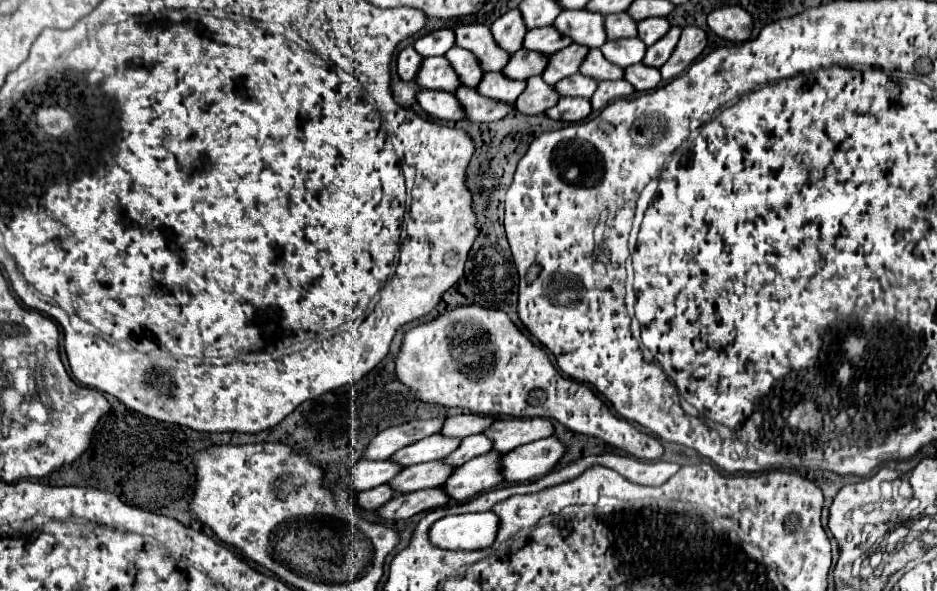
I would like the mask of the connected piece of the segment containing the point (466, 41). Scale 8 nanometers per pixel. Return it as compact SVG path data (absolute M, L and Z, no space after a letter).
M466 24L466 26L458 26L454 32L456 32L456 46L474 52L486 72L502 70L508 64L510 54L500 46L496 46L496 40L492 38L488 26Z

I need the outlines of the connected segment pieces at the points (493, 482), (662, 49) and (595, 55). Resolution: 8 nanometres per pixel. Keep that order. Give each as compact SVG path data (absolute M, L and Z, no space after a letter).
M492 450L488 454L472 458L464 466L458 466L444 484L450 498L456 502L462 502L502 484L504 482L504 474L500 466L502 456L504 452Z
M672 26L670 32L668 32L664 38L660 38L656 44L652 44L652 46L648 48L648 52L646 52L646 56L644 56L642 62L644 62L646 66L660 68L660 66L670 58L672 50L676 48L678 38L680 38L680 32L682 32L680 26Z
M592 48L586 56L586 60L580 66L580 74L592 76L598 82L600 80L620 80L624 78L624 68L616 68L612 66L612 62L608 62L598 48Z

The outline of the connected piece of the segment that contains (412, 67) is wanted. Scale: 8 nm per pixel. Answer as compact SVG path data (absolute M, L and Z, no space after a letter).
M412 46L404 48L400 54L398 54L398 74L402 80L416 80L416 74L418 74L418 68L420 68L420 62L422 62L422 56L416 54L416 50Z

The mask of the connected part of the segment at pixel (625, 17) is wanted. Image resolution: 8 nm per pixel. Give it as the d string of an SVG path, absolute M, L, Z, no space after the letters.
M628 12L608 14L608 16L606 16L606 34L608 34L608 40L634 38L634 36L638 34L636 20L634 20Z

